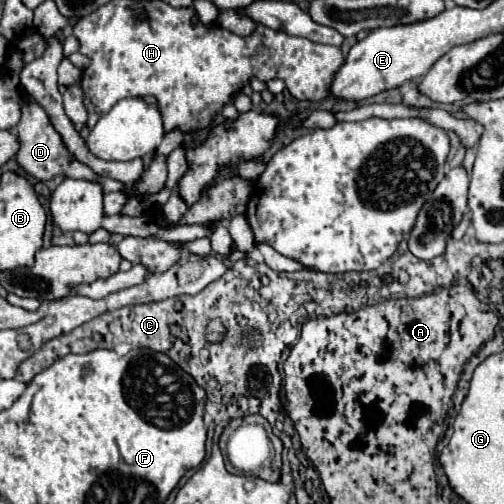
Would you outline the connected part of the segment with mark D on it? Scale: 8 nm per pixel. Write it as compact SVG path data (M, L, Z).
M26 99L24 105L22 105L22 119L16 127L16 135L18 135L18 143L20 143L20 149L16 153L16 161L18 165L28 173L32 175L36 181L48 181L60 173L64 173L66 177L72 177L72 179L86 179L86 181L94 181L94 183L100 183L102 191L104 193L110 193L110 191L120 191L122 189L122 183L120 181L114 181L109 177L100 177L96 175L90 167L82 165L80 161L76 161L66 145L62 143L62 137L58 135L58 131L52 127L46 111L34 101L34 99Z

